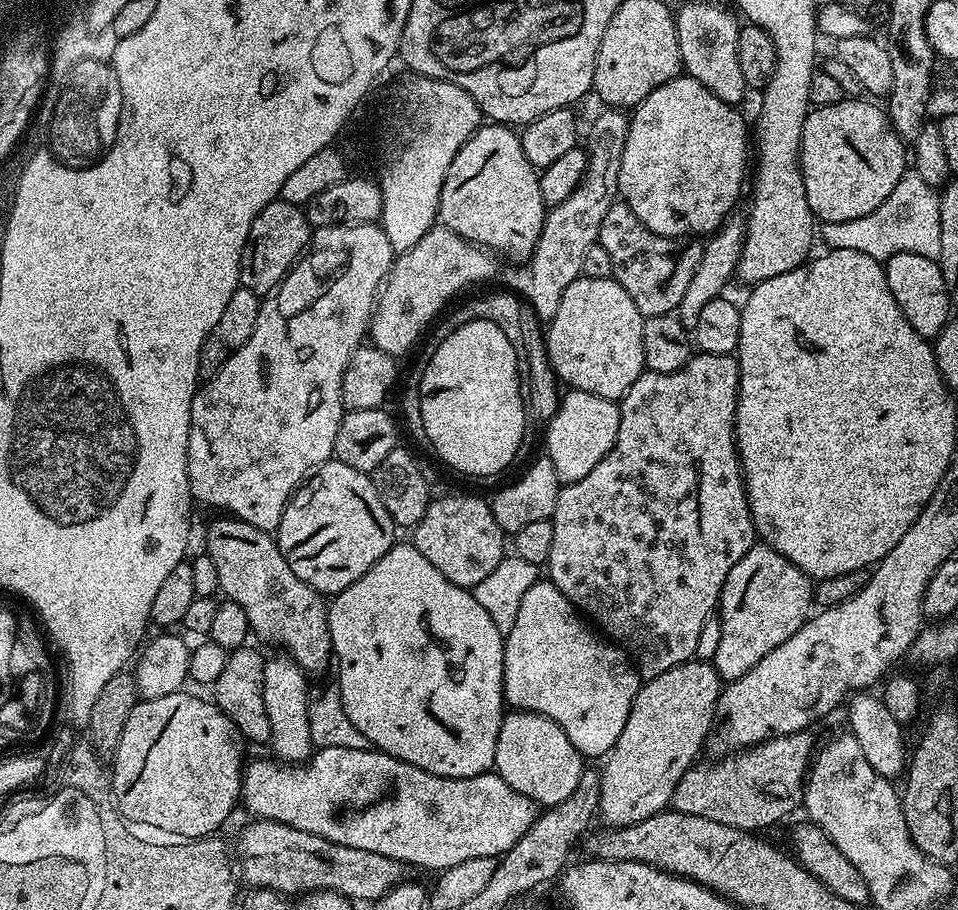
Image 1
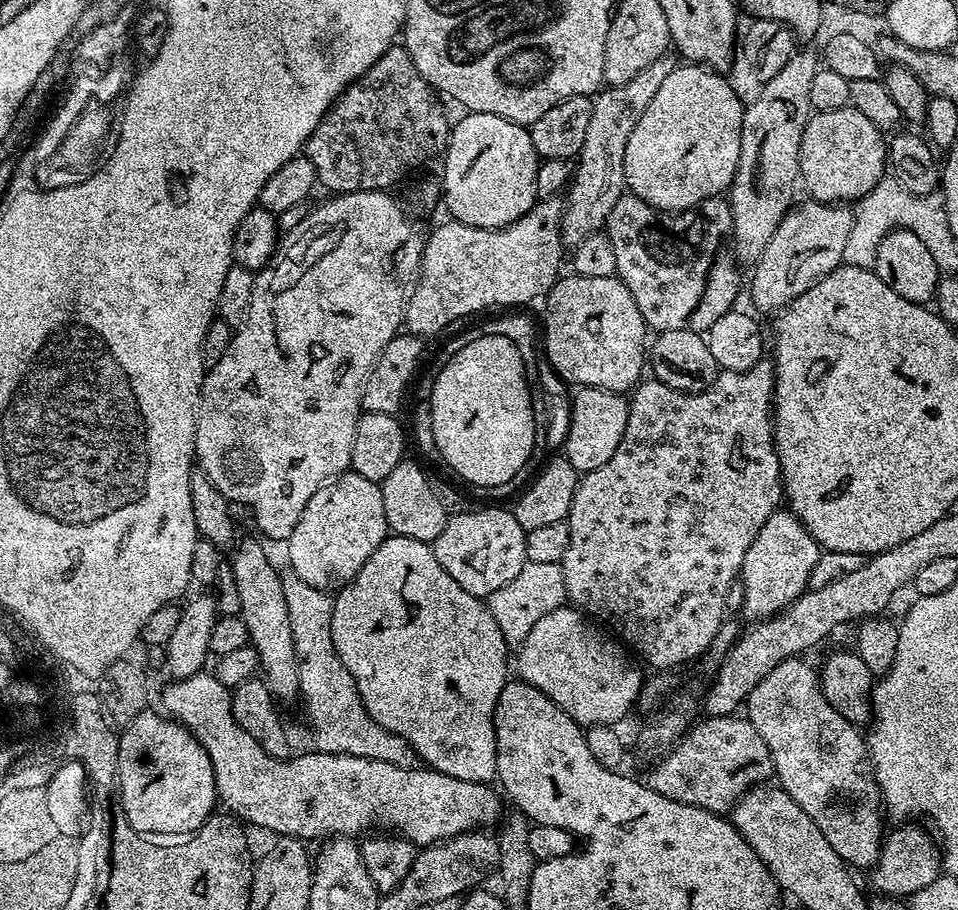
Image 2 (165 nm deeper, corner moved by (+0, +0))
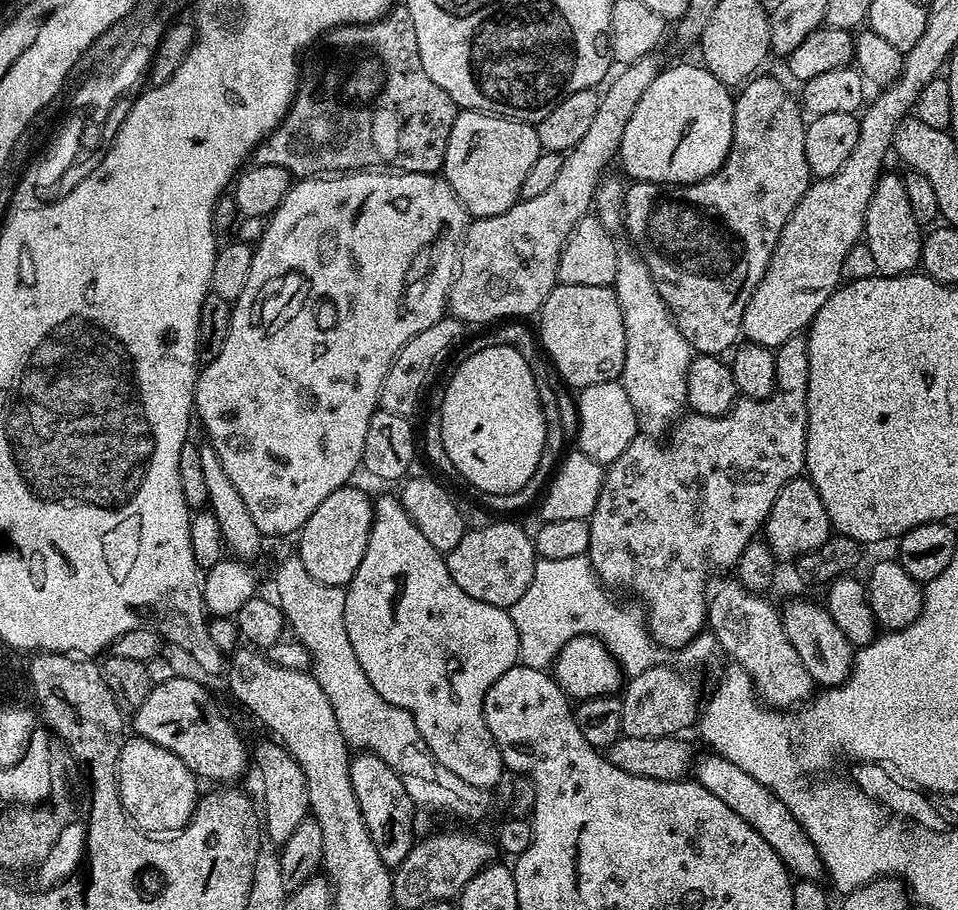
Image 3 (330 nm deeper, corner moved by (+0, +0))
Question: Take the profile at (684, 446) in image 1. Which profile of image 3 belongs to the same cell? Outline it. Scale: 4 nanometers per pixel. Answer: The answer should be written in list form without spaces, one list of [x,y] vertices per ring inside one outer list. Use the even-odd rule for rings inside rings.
[[[803,335],[791,336],[780,347],[775,349],[776,358],[776,391],[764,400],[737,399],[732,406],[732,411],[724,416],[698,416],[688,414],[683,417],[671,429],[667,437],[668,445],[663,448],[659,439],[648,434],[637,434],[634,442],[622,450],[622,454],[613,464],[607,465],[602,482],[602,494],[598,494],[598,506],[594,506],[591,517],[588,520],[590,526],[590,546],[588,547],[588,560],[592,563],[592,569],[596,571],[596,577],[601,584],[609,590],[615,588],[629,588],[637,592],[639,603],[646,613],[648,632],[655,638],[661,649],[677,648],[683,650],[705,631],[708,618],[708,593],[710,591],[710,579],[712,568],[735,569],[740,555],[751,540],[757,539],[758,533],[763,529],[770,510],[774,506],[774,498],[795,476],[805,471],[804,451],[806,450],[806,430],[808,429],[808,379],[810,378],[810,358],[808,357],[808,342]]]

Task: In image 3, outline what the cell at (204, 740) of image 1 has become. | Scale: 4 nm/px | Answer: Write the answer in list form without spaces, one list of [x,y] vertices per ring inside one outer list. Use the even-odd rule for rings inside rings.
[[[133,735],[120,745],[117,762],[117,782],[120,785],[120,805],[129,820],[145,834],[175,834],[184,828],[196,808],[197,777],[192,775],[182,758],[170,754],[162,746]]]

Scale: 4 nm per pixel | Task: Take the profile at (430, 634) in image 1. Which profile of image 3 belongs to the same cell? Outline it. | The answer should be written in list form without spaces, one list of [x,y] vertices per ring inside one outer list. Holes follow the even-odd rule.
[[[395,495],[375,497],[370,542],[366,542],[366,554],[362,554],[362,562],[358,562],[358,570],[346,586],[344,617],[346,618],[346,634],[350,634],[350,646],[354,646],[354,654],[362,670],[366,670],[366,678],[370,678],[370,686],[374,686],[374,690],[378,690],[378,694],[382,694],[382,698],[386,698],[388,704],[398,706],[412,715],[418,734],[422,734],[434,758],[438,758],[438,762],[442,762],[446,770],[454,770],[454,774],[458,774],[458,778],[463,778],[465,782],[470,782],[470,786],[495,789],[505,766],[502,754],[496,745],[496,739],[490,734],[490,726],[486,726],[484,699],[490,686],[494,686],[494,682],[498,682],[498,678],[502,678],[502,674],[506,674],[506,670],[510,670],[520,659],[518,630],[514,630],[514,622],[509,609],[490,606],[490,602],[478,602],[478,598],[470,598],[470,594],[466,594],[466,590],[462,590],[462,586],[458,586],[458,582],[450,578],[447,559],[441,552],[434,550],[434,546],[430,546],[429,540],[422,535],[422,530],[418,530],[418,526],[414,526],[414,522],[406,514],[406,510],[400,505]]]

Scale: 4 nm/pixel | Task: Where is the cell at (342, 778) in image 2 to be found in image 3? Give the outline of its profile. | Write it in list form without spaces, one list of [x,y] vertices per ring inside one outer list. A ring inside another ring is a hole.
[[[176,676],[173,680],[162,681],[161,684],[159,681],[146,702],[136,708],[130,724],[136,727],[135,735],[182,758],[192,775],[201,781],[236,782],[250,768],[249,749],[248,752],[244,749],[235,726],[224,717],[215,698],[198,681],[191,680],[188,676]]]

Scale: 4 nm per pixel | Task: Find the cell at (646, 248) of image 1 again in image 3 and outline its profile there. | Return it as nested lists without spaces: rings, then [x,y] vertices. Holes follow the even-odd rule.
[[[757,75],[749,79],[747,83],[737,91],[734,96],[734,134],[732,135],[732,145],[728,151],[728,157],[724,160],[724,165],[716,171],[713,176],[707,176],[705,180],[699,180],[697,184],[645,184],[643,182],[632,182],[624,188],[624,222],[623,231],[628,231],[631,247],[640,253],[654,282],[658,286],[658,294],[662,294],[662,302],[672,311],[672,319],[676,321],[678,330],[686,338],[686,342],[697,353],[705,356],[720,356],[727,353],[741,339],[742,336],[742,318],[746,314],[746,306],[766,270],[770,266],[770,258],[776,249],[778,238],[798,202],[806,194],[806,190],[812,183],[814,177],[810,166],[806,162],[806,142],[804,141],[804,130],[806,127],[806,116],[802,111],[801,105],[784,89],[784,84],[780,80],[775,80],[772,76]]]

